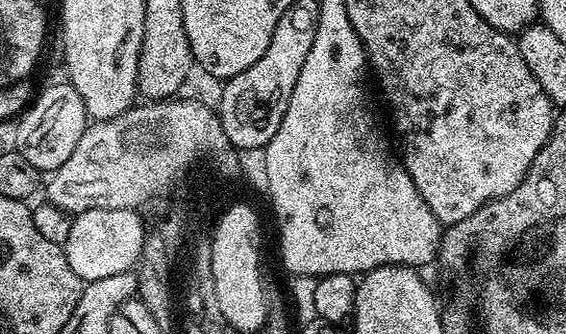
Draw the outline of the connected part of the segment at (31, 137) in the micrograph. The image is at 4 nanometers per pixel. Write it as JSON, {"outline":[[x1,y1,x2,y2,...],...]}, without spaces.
{"outline":[[68,83,49,85,38,92,23,113,20,114,18,125,18,143,16,152,31,163,31,167,42,171,52,171,63,167,71,151,83,139,83,131,87,128,87,114,83,101,79,99,79,91]]}

